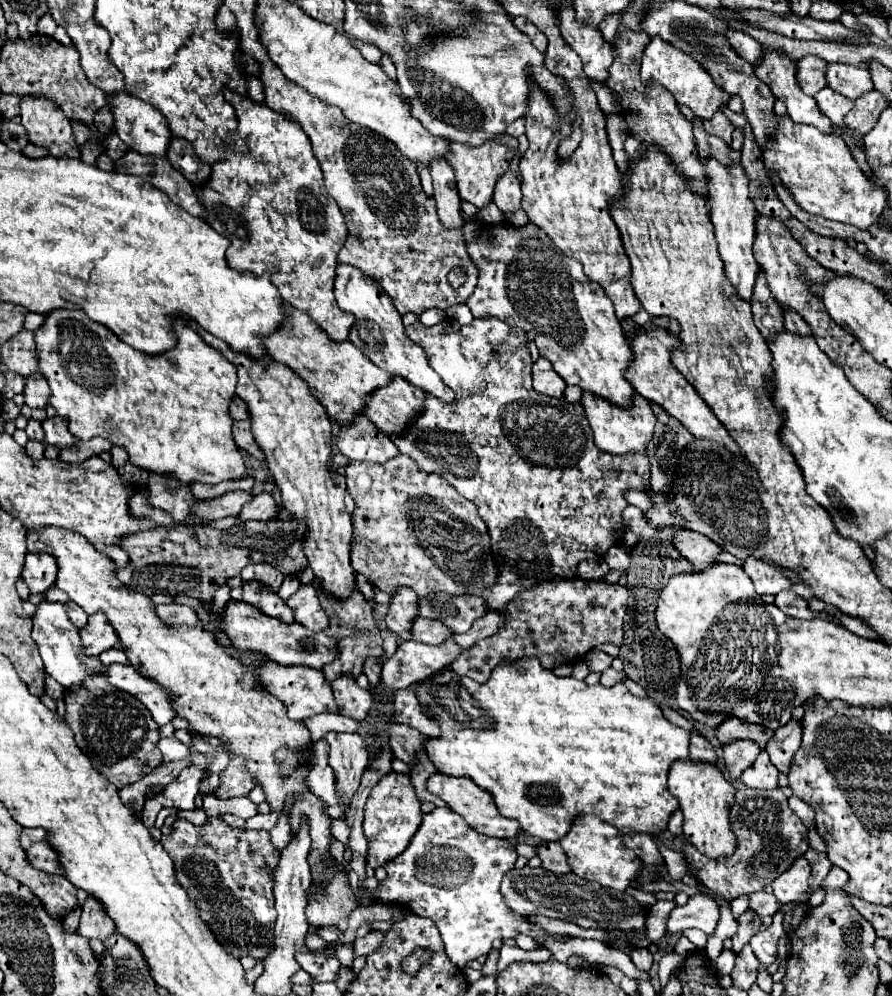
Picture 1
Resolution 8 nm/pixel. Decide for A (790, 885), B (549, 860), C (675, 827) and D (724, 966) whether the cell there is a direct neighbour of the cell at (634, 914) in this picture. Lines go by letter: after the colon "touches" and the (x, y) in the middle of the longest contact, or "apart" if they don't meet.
A: apart
B: touches (555, 871)
C: apart
D: apart

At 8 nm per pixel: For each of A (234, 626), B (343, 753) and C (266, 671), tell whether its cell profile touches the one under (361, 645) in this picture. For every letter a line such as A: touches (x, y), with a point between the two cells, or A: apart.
A: touches (335, 659)
B: apart
C: touches (325, 677)

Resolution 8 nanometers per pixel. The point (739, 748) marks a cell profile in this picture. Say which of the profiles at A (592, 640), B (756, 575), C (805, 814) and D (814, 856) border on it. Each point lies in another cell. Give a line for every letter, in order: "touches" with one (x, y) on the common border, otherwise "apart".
A: apart
B: apart
C: apart
D: apart

